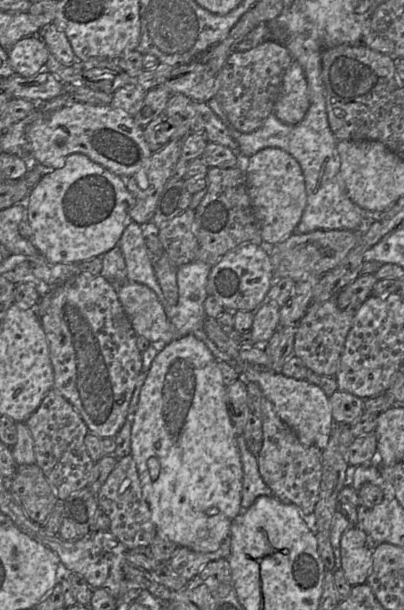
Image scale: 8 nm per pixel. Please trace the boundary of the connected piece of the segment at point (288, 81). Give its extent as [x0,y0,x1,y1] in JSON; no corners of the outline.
[272,61,310,125]

